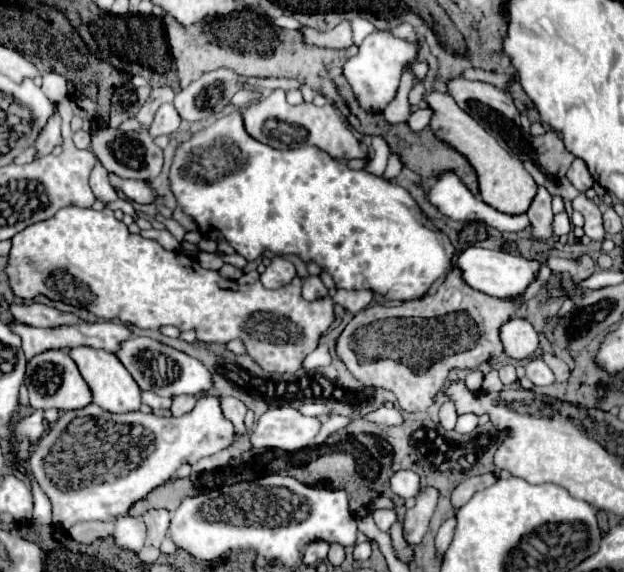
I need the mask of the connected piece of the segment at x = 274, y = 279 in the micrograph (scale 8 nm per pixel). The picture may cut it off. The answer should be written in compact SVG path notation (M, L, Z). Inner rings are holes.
M276 256L270 266L266 268L266 272L260 276L260 282L266 286L266 288L280 288L280 286L286 286L290 284L290 280L296 276L296 268L292 262L288 262L286 258L282 256Z

